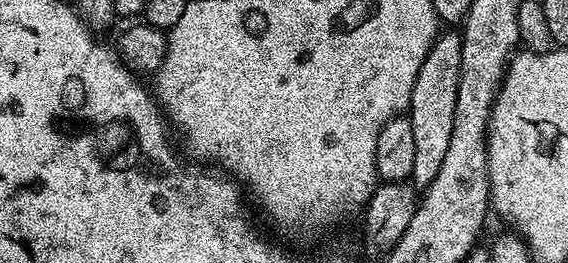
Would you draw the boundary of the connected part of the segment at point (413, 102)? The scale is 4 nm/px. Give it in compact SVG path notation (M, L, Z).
M439 34L424 57L424 65L420 65L420 73L416 73L408 108L408 118L412 129L412 141L409 146L412 148L414 175L422 182L422 185L429 185L434 180L444 161L444 153L448 153L448 145L452 141L454 128L454 110L458 100L458 79L461 76L461 34Z

